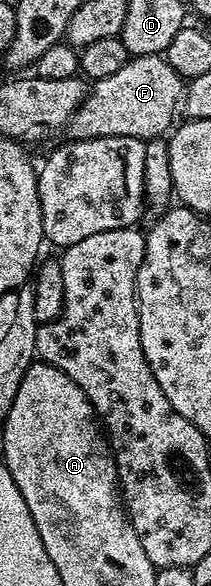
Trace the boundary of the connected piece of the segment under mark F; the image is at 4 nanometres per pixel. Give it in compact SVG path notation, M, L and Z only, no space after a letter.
M162 55L128 59L127 64L117 70L117 74L94 81L92 88L95 89L92 92L90 89L83 105L70 121L71 140L132 136L146 142L162 137L176 123L175 111L178 108L180 111L185 100L184 77Z

